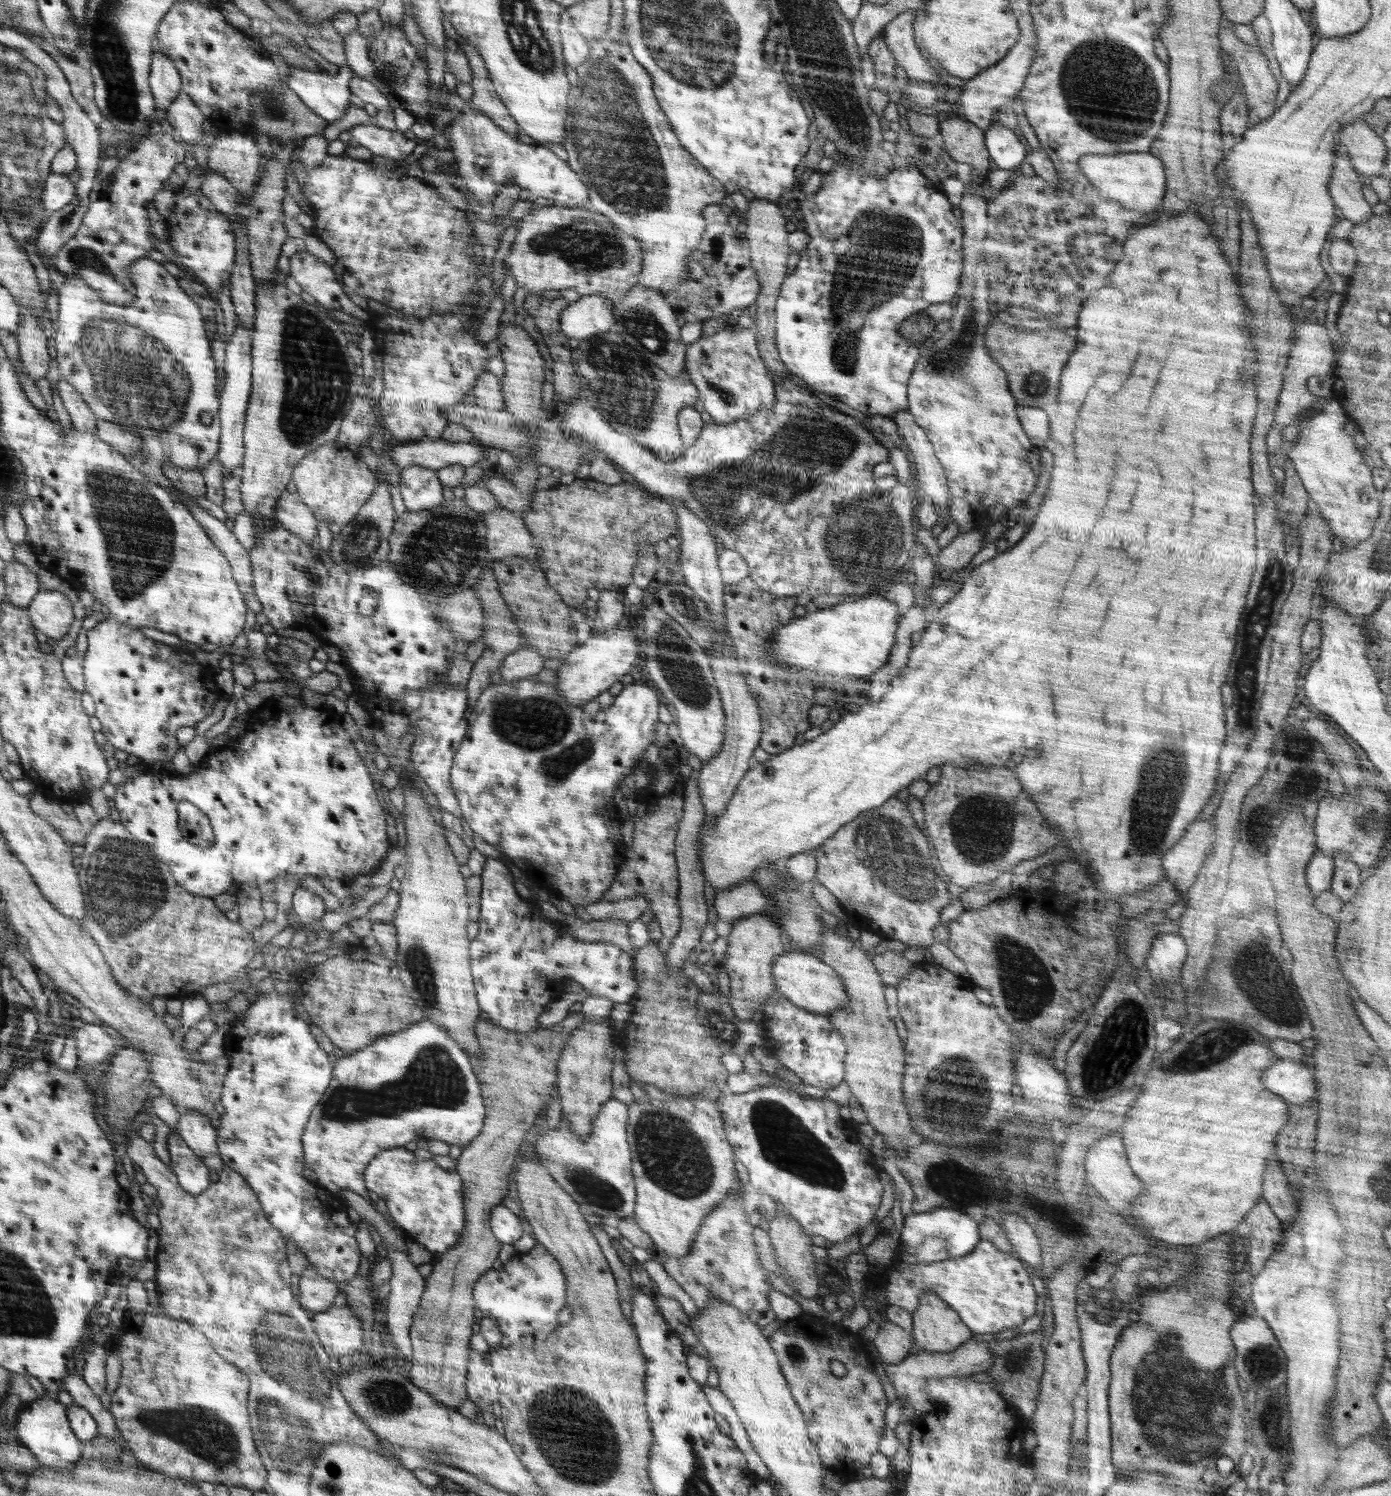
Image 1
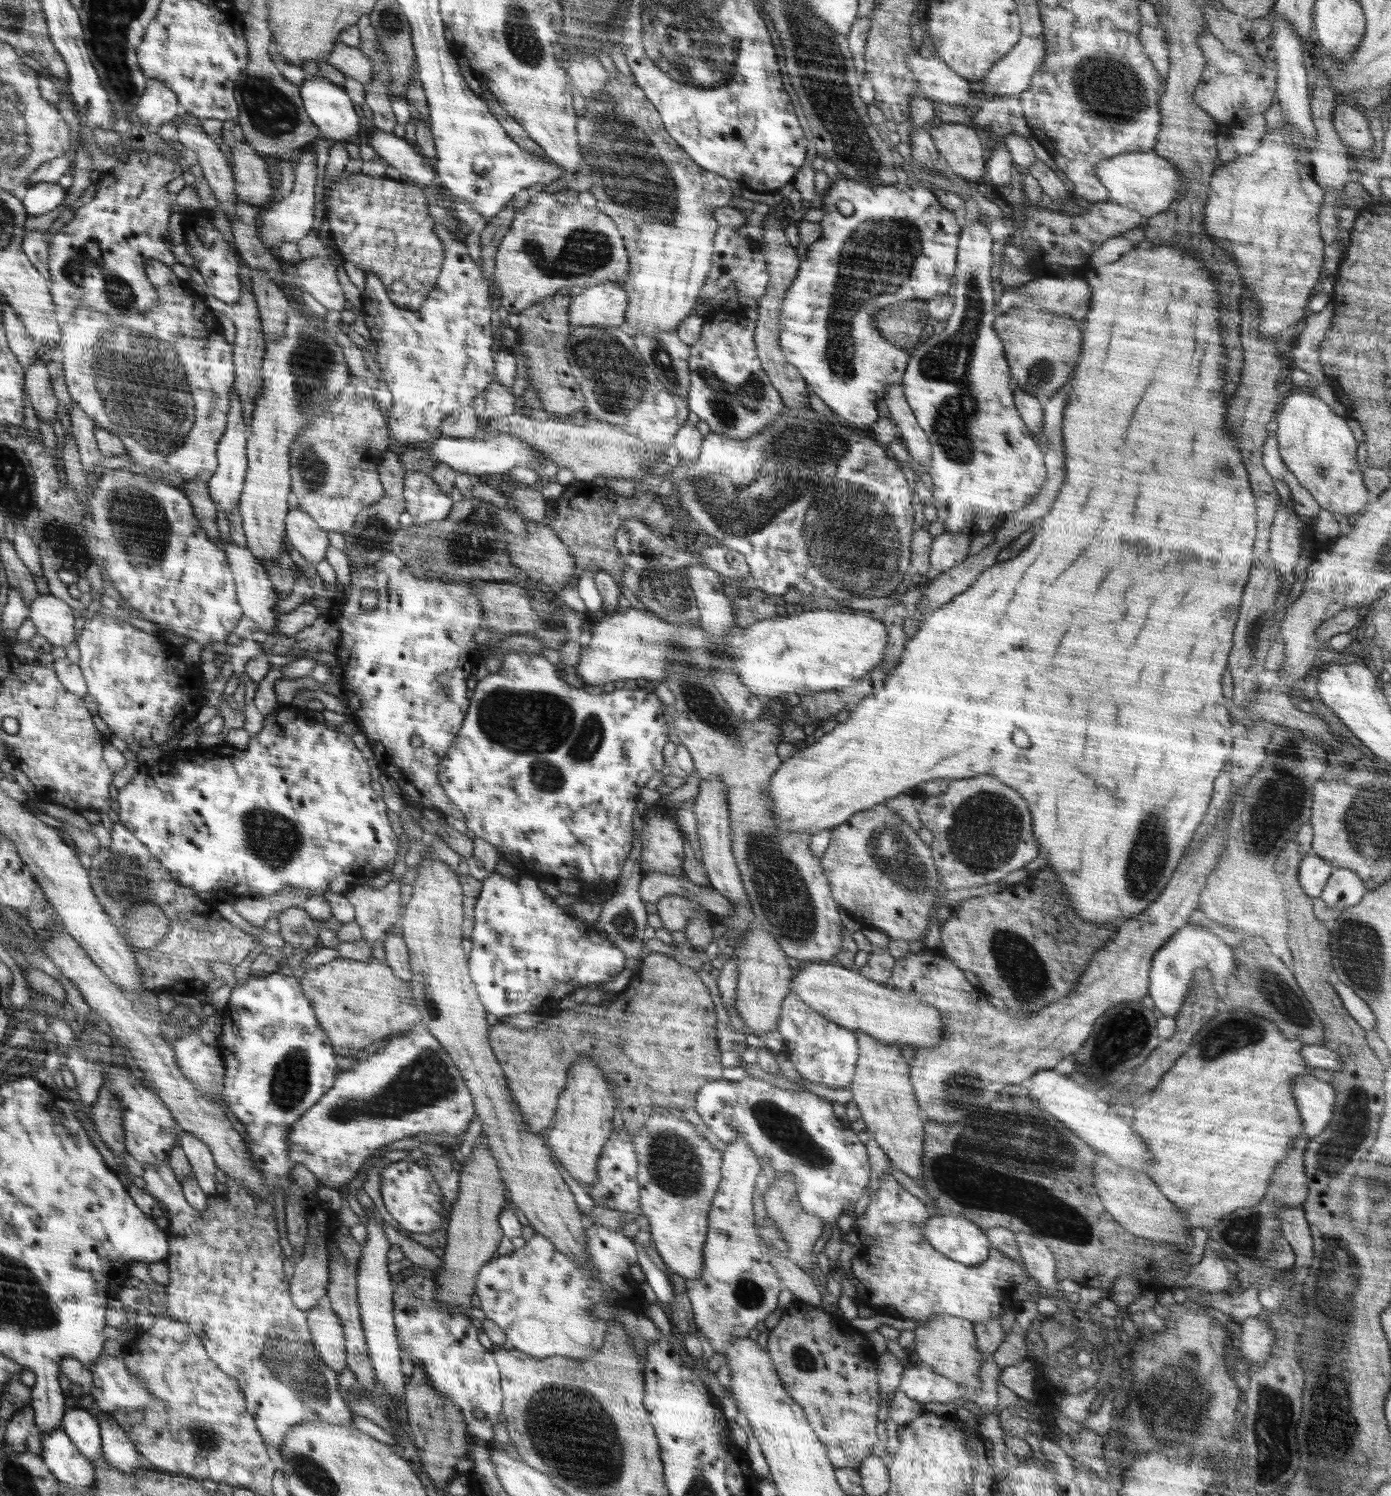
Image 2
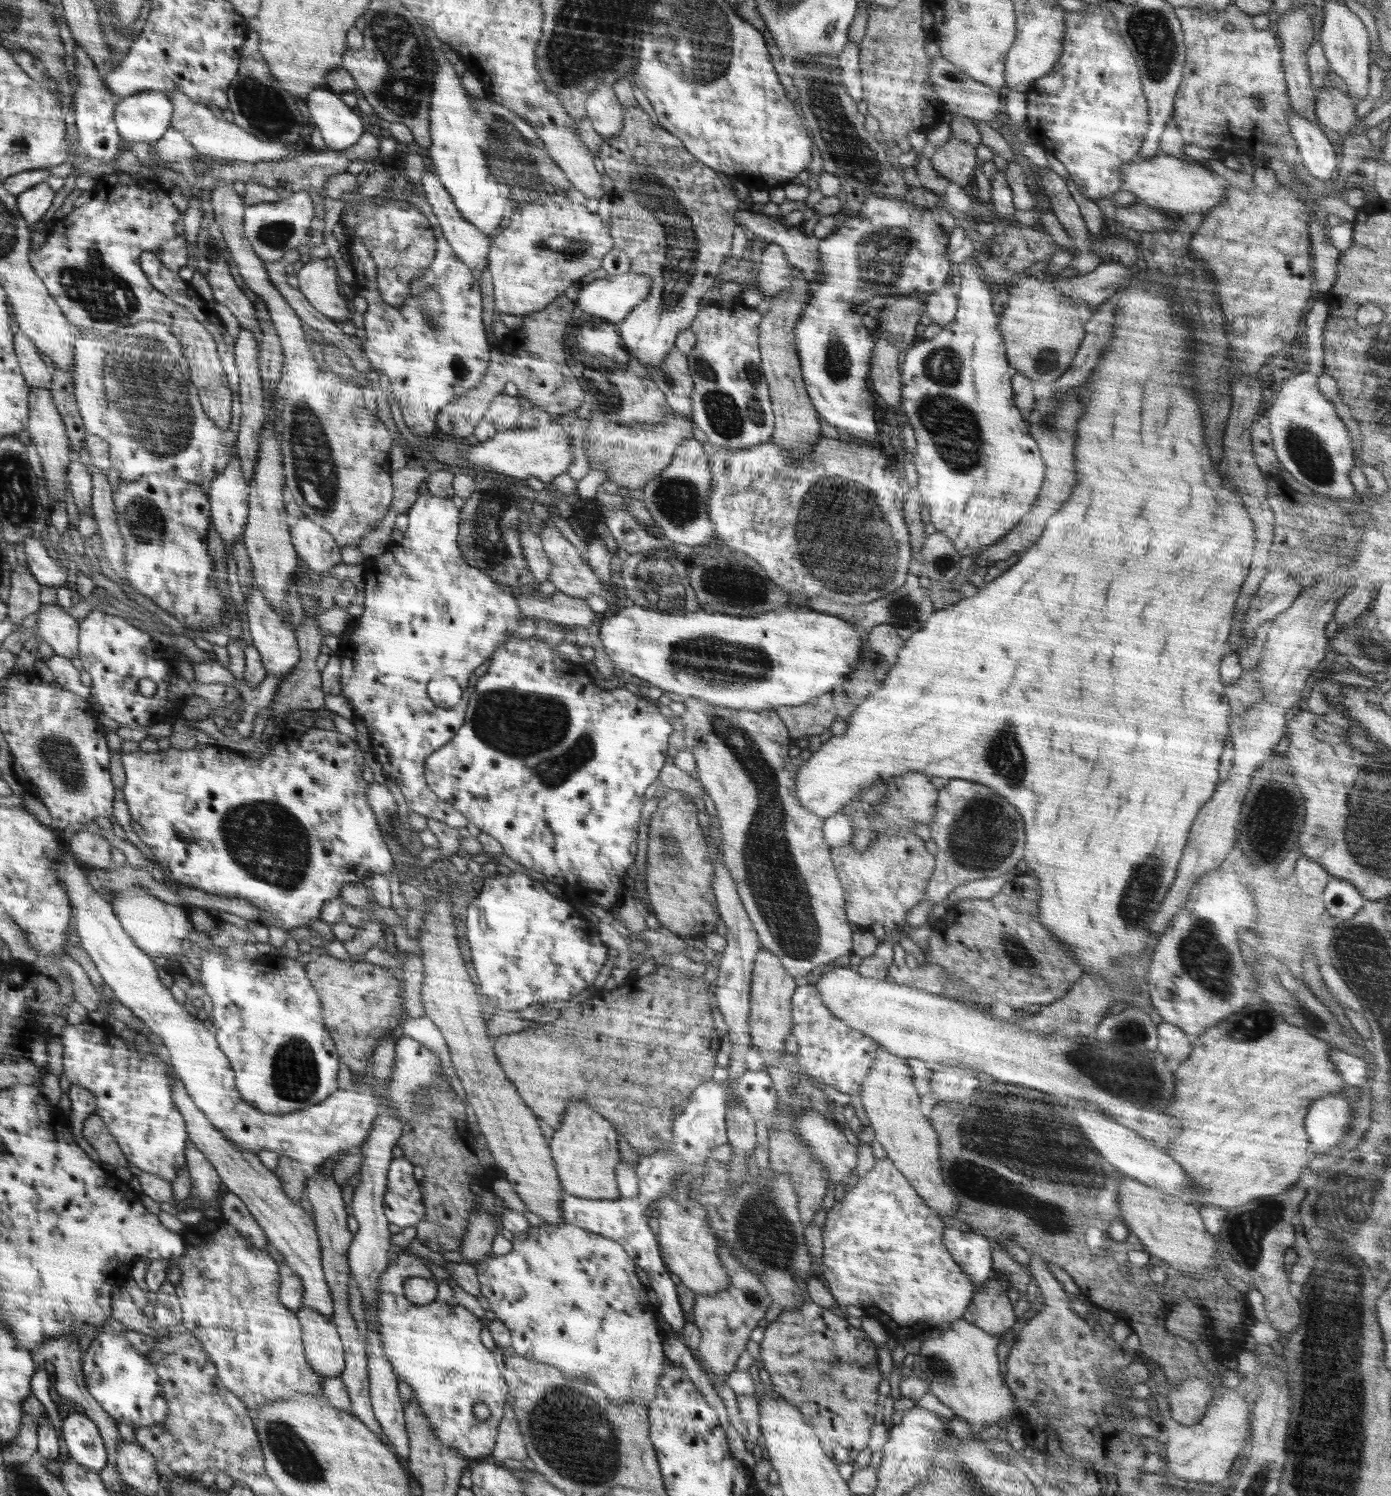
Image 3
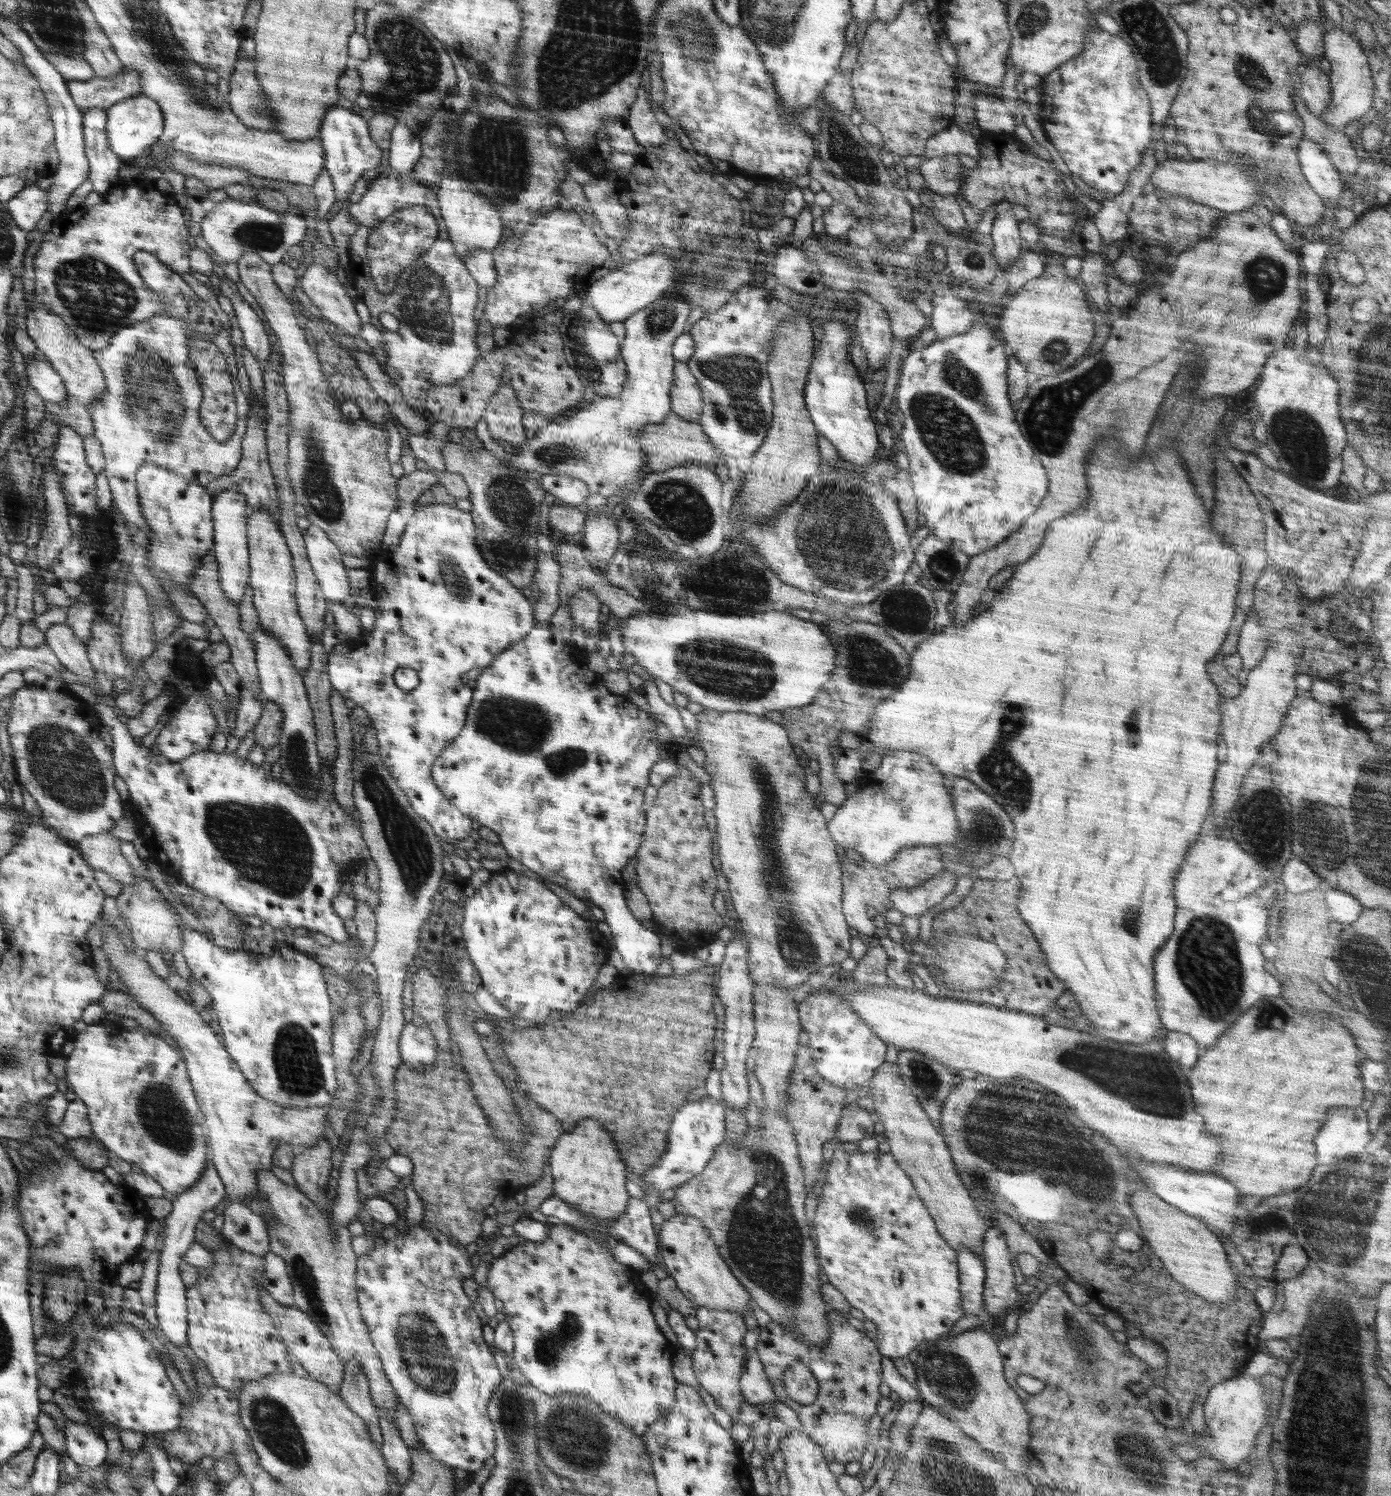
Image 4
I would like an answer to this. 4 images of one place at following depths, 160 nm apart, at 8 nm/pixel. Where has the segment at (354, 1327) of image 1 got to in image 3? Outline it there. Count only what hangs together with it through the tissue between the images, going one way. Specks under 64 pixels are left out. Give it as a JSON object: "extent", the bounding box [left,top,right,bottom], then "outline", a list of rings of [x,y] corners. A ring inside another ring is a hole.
{"extent":[296,1307,345,1377],"outline":[[[302,1307],[296,1312],[303,1328],[305,1355],[311,1367],[324,1377],[339,1376],[345,1356],[336,1325],[318,1311]]]}

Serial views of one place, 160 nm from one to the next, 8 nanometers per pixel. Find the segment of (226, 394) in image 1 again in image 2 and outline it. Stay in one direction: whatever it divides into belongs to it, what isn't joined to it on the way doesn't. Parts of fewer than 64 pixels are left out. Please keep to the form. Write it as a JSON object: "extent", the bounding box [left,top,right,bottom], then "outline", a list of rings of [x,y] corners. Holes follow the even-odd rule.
{"extent":[208,389,249,514],"outline":[[[232,389],[230,394],[231,408],[227,416],[227,431],[219,444],[219,467],[215,474],[208,480],[209,493],[214,503],[222,507],[224,514],[228,514],[234,507],[239,505],[239,498],[243,491],[244,479],[247,474],[247,435],[249,424],[244,416],[243,402],[240,400],[239,392]]]}

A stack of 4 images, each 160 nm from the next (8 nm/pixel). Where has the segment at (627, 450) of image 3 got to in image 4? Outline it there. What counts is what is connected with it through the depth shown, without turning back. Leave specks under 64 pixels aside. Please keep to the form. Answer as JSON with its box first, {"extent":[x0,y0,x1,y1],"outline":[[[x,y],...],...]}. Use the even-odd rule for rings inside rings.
{"extent":[637,412,725,475],"outline":[[[674,412],[668,414],[662,422],[649,424],[646,428],[642,428],[637,440],[643,445],[645,452],[643,474],[649,475],[687,464],[706,465],[709,469],[714,470],[717,459],[719,457],[725,458],[706,436],[701,424],[696,421],[687,421]]]}

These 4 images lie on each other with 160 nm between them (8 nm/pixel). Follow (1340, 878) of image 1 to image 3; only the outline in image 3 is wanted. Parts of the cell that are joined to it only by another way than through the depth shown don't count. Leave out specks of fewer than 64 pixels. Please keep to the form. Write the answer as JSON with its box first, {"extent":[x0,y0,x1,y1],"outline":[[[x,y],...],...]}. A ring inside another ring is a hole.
{"extent":[1320,876,1366,921],"outline":[[[1332,876],[1320,896],[1324,900],[1325,912],[1342,921],[1352,918],[1366,901],[1349,880]]]}

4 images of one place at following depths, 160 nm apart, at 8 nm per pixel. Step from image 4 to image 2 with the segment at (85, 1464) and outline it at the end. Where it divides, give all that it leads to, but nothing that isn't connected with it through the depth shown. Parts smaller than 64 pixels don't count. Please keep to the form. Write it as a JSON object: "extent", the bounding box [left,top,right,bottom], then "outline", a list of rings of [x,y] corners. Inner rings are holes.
{"extent":[62,1408,103,1461],"outline":[[[71,1408],[64,1413],[62,1426],[89,1461],[98,1460],[103,1453],[99,1422],[89,1408]]]}

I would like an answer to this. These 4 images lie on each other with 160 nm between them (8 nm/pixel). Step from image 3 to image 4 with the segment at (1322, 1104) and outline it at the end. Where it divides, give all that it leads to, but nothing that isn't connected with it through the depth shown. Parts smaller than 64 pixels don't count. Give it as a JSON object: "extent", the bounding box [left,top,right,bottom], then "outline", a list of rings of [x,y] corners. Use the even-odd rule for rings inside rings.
{"extent":[1314,1108,1371,1164],"outline":[[[1330,1108],[1326,1116],[1326,1124],[1322,1124],[1314,1138],[1318,1164],[1334,1164],[1342,1156],[1360,1154],[1371,1143],[1364,1109]]]}

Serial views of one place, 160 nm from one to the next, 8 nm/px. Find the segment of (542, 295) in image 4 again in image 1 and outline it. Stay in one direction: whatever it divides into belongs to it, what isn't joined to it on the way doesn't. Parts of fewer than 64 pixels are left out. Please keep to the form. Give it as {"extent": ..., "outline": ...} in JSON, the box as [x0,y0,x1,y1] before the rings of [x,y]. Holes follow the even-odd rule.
{"extent":[504,206,643,302],"outline":[[[544,206],[530,207],[519,216],[520,229],[516,233],[510,253],[506,255],[504,266],[508,266],[516,280],[517,288],[524,288],[528,295],[540,295],[546,290],[561,291],[575,289],[581,297],[604,295],[618,302],[627,295],[636,284],[643,266],[639,240],[628,233],[621,232],[602,214],[593,212],[588,206]]]}

